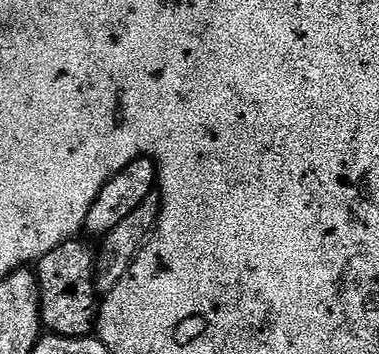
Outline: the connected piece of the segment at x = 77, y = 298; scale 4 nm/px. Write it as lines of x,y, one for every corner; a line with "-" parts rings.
80,239
53,247
37,263
39,279
39,320
48,334
56,337
86,337
96,328
101,304
95,290
96,250

